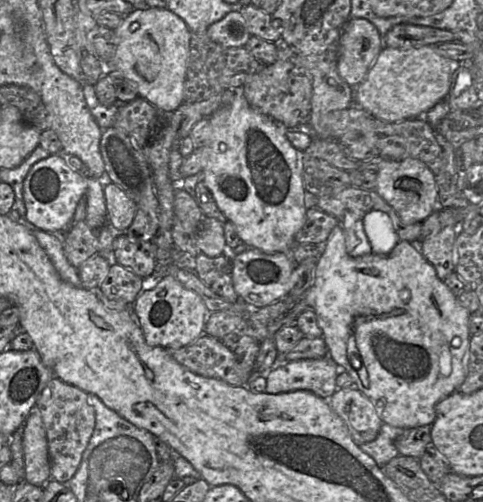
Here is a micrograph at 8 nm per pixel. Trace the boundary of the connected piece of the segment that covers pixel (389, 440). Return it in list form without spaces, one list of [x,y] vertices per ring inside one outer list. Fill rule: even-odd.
[[[383,423],[377,437],[371,441],[359,445],[361,450],[374,459],[377,465],[383,469],[386,464],[399,455],[395,440],[403,435],[405,429],[393,427]]]

